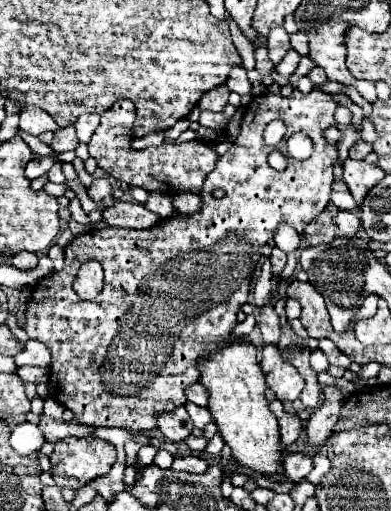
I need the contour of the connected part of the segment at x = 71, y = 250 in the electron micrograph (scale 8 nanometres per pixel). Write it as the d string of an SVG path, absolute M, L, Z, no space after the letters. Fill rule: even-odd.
M318 85L308 93L308 95L302 95L298 89L292 91L290 97L282 97L282 95L276 95L276 93L264 93L264 95L258 95L252 99L250 105L246 105L244 109L244 117L242 117L242 131L238 135L238 139L234 141L232 149L228 149L220 159L218 159L218 165L214 167L212 173L208 173L206 181L204 181L204 189L202 189L202 209L198 213L192 213L192 215L182 215L182 213L174 213L170 215L168 219L162 219L158 225L150 227L150 229L122 229L122 227L110 227L110 229L92 229L84 235L78 235L66 249L64 249L64 269L62 271L52 271L50 275L42 277L34 287L32 287L32 293L30 293L30 299L28 299L28 309L26 309L26 315L24 315L24 331L28 333L30 339L36 339L40 343L44 343L50 353L52 353L52 363L50 363L50 381L48 381L48 387L50 387L50 397L54 397L60 405L64 405L66 409L70 409L74 415L76 415L76 421L84 423L84 425L90 425L90 427L120 427L120 429L126 429L126 431L148 431L148 429L156 429L156 421L158 421L158 415L164 413L164 411L172 411L174 407L186 403L186 397L184 397L184 389L192 383L198 381L198 369L196 369L196 359L198 355L204 353L206 345L218 345L218 341L228 341L234 325L238 323L236 319L236 313L240 311L240 307L248 301L248 287L250 287L250 279L252 279L252 273L254 273L254 267L260 259L260 249L262 245L266 245L270 241L270 237L274 237L274 231L280 227L280 225L292 225L298 233L302 233L306 229L306 225L326 209L326 205L330 203L330 191L332 191L332 183L334 183L334 175L332 175L332 165L338 157L338 151L334 145L328 145L326 139L324 139L324 129L330 127L330 125L336 125L334 121L334 111L336 111L338 103L334 101L334 97L326 91L322 91ZM272 119L280 119L286 123L286 139L300 131L300 133L306 133L312 143L314 143L314 153L306 159L306 161L294 161L288 157L288 167L284 171L276 171L272 169L268 163L266 163L266 157L270 151L278 149L282 153L286 153L284 145L276 145L276 147L268 147L264 145L264 139L262 139L262 131L264 127L272 121ZM214 189L222 189L226 195L222 199L214 199L212 197L212 191ZM84 261L100 261L102 267L104 267L104 289L98 293L96 299L92 301L84 301L80 297L76 297L74 289L72 289L72 281L80 269L80 265Z

